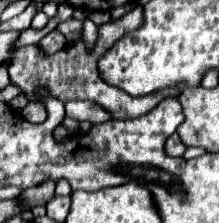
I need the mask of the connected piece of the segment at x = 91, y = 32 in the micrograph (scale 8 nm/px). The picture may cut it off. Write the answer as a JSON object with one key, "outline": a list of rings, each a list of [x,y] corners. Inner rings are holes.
{"outline":[[[89,18],[83,20],[82,34],[87,49],[92,49],[98,38],[98,27]]]}

